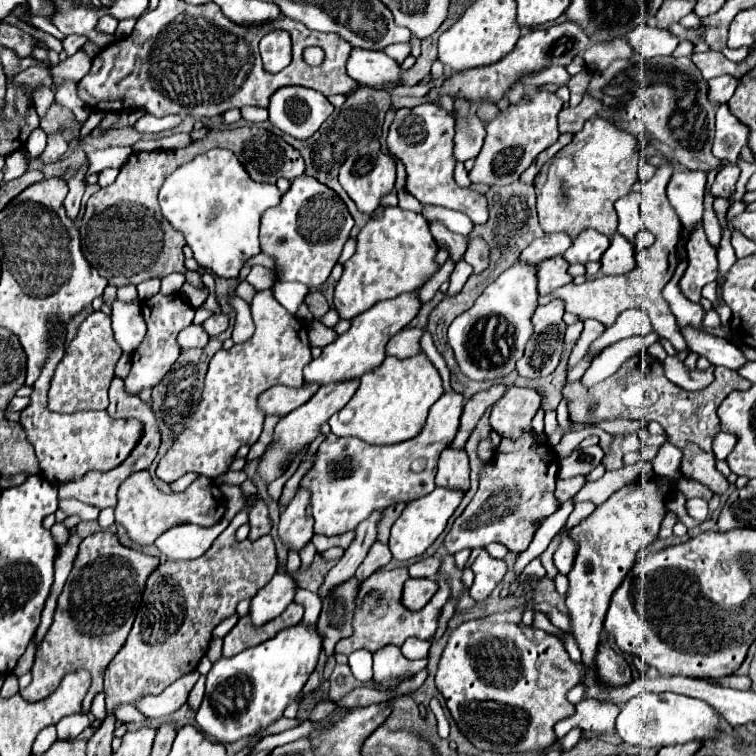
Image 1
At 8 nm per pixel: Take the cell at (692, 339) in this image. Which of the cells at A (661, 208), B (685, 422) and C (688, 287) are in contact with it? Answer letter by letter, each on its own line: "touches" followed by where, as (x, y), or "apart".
A: touches (684, 338)
B: touches (727, 367)
C: apart

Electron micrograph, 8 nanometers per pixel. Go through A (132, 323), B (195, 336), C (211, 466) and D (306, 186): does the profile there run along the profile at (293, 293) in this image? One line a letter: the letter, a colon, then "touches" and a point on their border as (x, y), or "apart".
A: apart
B: apart
C: touches (280, 303)
D: touches (293, 281)

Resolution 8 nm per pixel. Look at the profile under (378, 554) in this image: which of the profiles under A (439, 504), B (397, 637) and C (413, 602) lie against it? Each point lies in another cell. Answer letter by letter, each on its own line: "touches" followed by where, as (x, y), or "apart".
A: touches (389, 550)
B: touches (372, 572)
C: apart

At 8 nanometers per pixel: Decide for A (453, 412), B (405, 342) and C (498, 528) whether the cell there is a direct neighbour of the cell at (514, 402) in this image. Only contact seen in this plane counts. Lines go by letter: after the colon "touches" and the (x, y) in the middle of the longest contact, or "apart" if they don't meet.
A: apart
B: apart
C: touches (517, 435)

